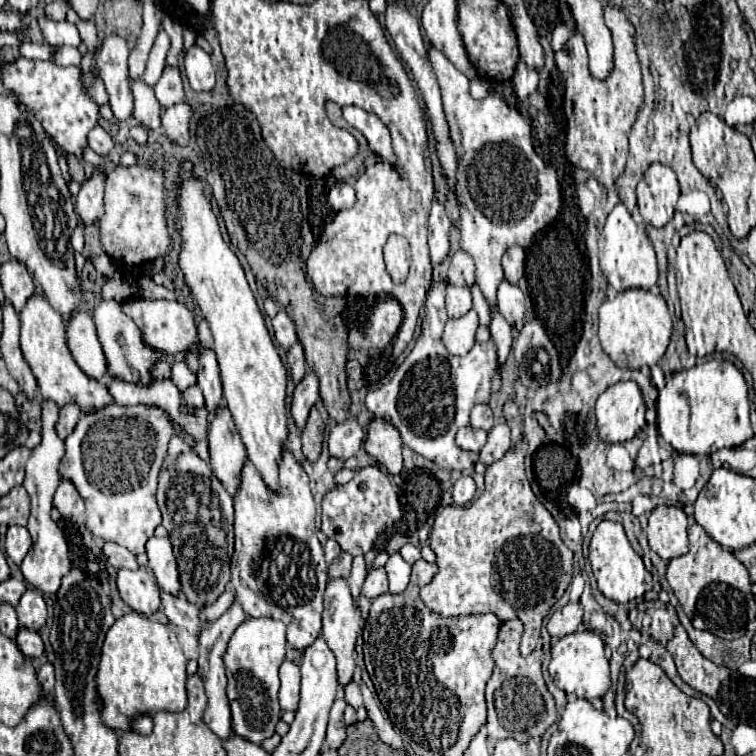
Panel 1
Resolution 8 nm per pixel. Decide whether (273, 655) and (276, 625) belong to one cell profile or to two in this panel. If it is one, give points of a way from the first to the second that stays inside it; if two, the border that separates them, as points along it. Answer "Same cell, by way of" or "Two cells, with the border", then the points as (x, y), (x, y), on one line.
Same cell, by way of (274, 640)

